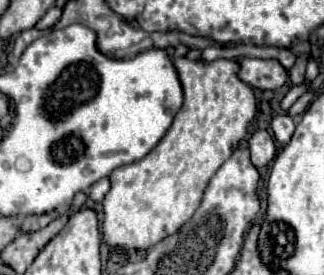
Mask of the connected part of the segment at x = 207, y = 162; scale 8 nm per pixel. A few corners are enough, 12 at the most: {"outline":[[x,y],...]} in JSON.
{"outline":[[175,58],[183,106],[111,172],[103,240],[147,250],[199,208],[255,116],[231,60]]}

